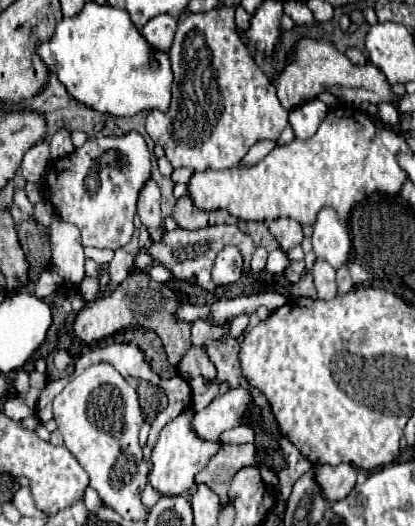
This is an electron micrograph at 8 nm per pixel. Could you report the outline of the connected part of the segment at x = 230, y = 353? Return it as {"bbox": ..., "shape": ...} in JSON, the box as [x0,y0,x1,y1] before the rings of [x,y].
{"bbox":[191,320,267,408],"shape":[[[197,320],[197,322],[193,322],[191,332],[193,332],[193,336],[191,336],[193,344],[203,346],[207,350],[211,362],[217,366],[217,380],[215,382],[222,384],[219,394],[227,391],[227,384],[229,386],[243,386],[249,390],[255,404],[259,404],[261,408],[267,406],[267,398],[257,388],[253,388],[241,374],[239,342],[229,336],[227,324],[217,326],[217,324],[209,324],[205,320]]]}

